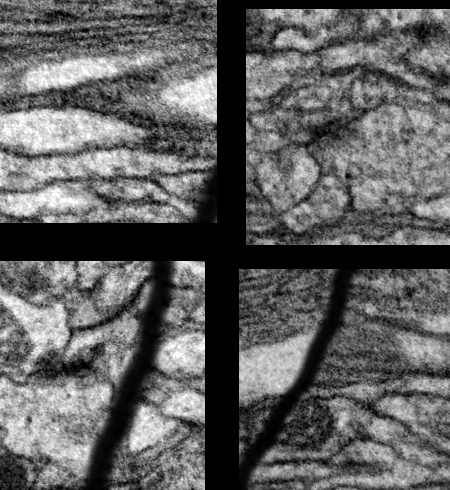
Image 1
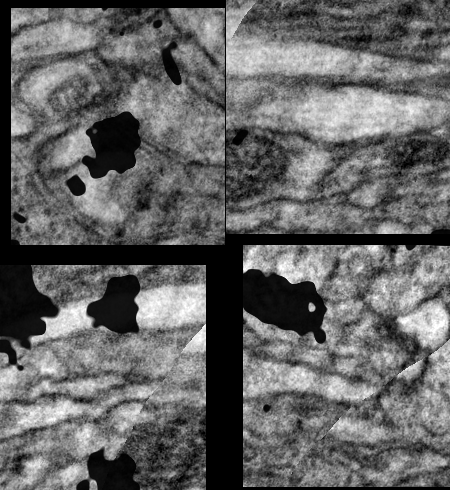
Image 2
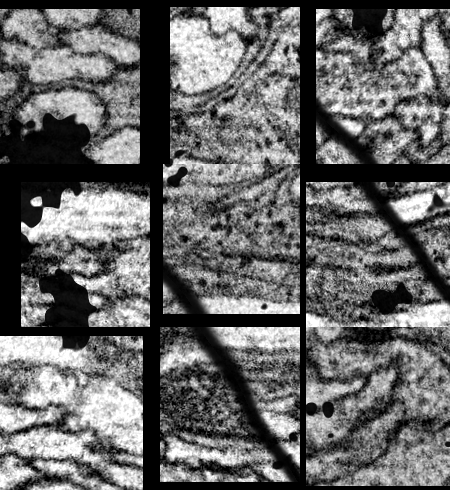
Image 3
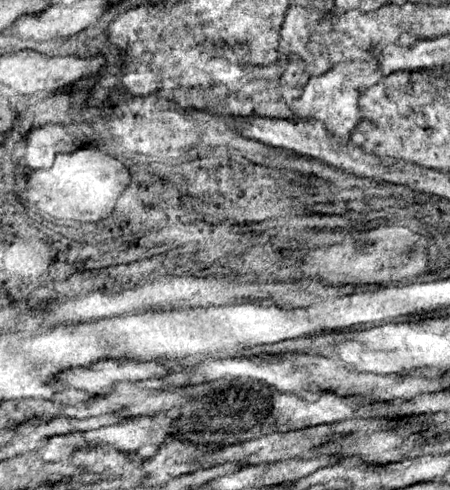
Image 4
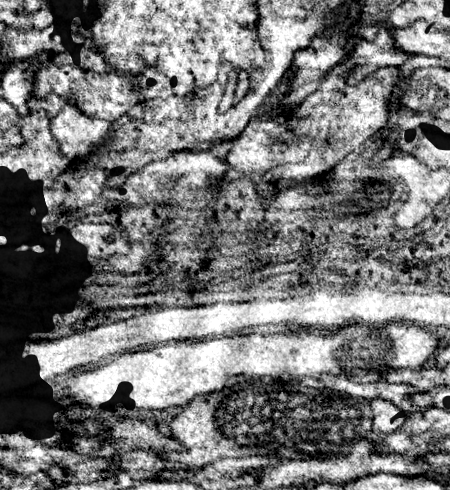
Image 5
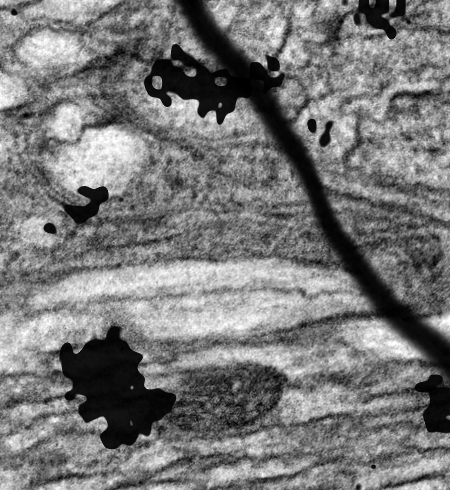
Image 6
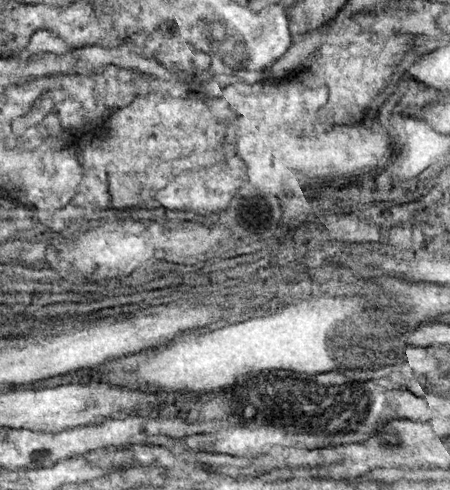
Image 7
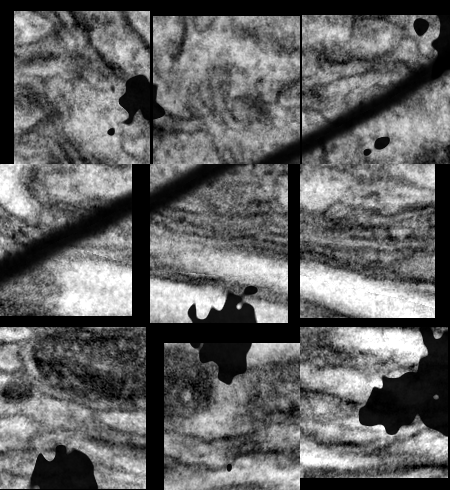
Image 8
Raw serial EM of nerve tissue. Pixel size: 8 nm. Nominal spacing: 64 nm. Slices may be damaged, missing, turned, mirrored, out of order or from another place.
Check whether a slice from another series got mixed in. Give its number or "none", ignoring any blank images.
none

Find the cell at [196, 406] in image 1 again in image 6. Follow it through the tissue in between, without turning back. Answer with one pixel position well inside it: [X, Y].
[65, 120]

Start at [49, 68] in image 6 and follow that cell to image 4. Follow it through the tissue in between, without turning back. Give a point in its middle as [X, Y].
[27, 71]

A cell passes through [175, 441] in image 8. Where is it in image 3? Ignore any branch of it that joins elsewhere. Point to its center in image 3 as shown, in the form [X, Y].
[131, 313]

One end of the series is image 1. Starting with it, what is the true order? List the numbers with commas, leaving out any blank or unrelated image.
1, 7, 8, 5, 2, 3, 6, 4

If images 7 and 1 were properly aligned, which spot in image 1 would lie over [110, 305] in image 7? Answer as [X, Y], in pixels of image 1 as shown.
[83, 28]

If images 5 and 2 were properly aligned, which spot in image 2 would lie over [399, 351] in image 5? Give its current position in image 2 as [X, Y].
[96, 360]

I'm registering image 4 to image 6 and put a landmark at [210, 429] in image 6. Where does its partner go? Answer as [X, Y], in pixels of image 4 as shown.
[210, 441]

